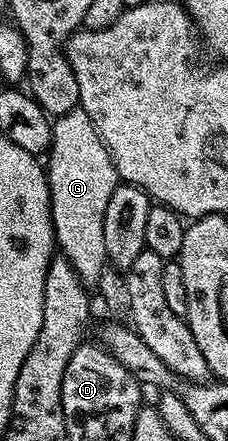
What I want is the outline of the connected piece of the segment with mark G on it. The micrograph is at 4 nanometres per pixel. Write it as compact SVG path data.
M83 107L70 109L52 121L51 149L45 169L56 247L62 257L73 264L84 285L96 285L108 263L105 252L105 211L121 179L96 126Z

